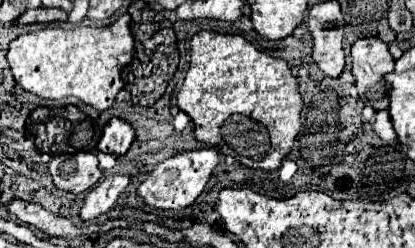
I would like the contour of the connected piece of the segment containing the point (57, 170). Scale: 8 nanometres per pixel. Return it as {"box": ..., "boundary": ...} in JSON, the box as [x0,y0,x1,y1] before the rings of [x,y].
{"box":[49,151,101,193],"boundary":[[[89,151],[51,155],[49,173],[53,177],[53,183],[69,193],[83,193],[91,189],[101,177],[97,157]]]}

